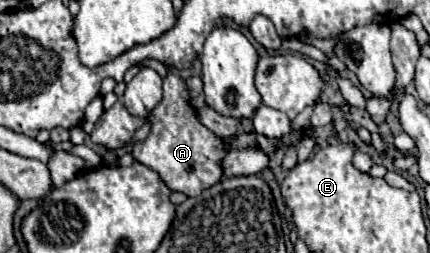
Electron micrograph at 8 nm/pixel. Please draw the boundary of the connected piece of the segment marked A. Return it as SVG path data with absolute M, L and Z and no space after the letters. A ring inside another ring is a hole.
M168 74L164 78L164 98L148 118L152 120L152 132L144 142L134 146L132 156L136 162L158 172L172 192L182 192L186 196L198 196L198 192L220 182L220 160L226 152L222 152L222 144L214 140L216 134L200 124L196 110L190 104L190 94L184 80L176 74Z

